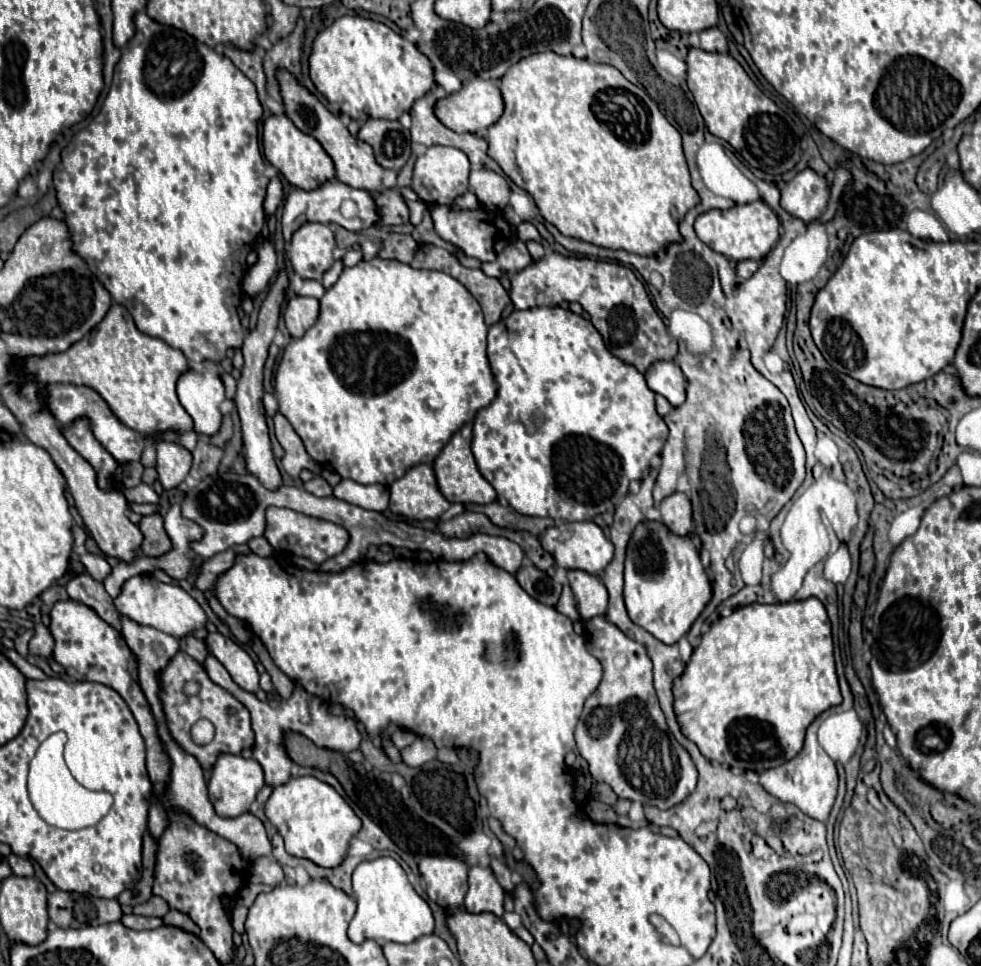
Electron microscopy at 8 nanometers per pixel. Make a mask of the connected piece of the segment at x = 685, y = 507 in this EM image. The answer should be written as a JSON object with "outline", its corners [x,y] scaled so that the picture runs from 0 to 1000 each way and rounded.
{"outline":[[[688,509],[686,513],[678,516],[672,528],[682,551],[686,551],[688,555],[700,555],[704,551],[704,520],[696,509]]]}

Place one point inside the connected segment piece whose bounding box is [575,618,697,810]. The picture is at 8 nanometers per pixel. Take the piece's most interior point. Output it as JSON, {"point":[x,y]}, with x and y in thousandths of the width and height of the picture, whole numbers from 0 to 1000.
{"point":[634,760]}

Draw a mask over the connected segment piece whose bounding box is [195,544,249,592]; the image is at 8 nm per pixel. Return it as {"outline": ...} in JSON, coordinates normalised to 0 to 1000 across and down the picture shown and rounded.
{"outline":[[[248,563],[248,565],[233,567],[231,571],[225,571],[225,573],[213,578],[213,580],[205,586],[205,590],[203,590],[201,598],[199,598],[201,609],[207,611],[207,613],[217,611],[219,600],[221,600],[223,596],[227,596],[227,592],[231,592],[231,590],[240,584],[240,578],[242,578],[242,576],[252,576],[252,573],[254,573],[254,565]]]}

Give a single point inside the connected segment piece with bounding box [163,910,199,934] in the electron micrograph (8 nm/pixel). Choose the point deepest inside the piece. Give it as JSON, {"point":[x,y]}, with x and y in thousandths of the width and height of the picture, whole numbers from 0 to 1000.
{"point":[176,950]}

